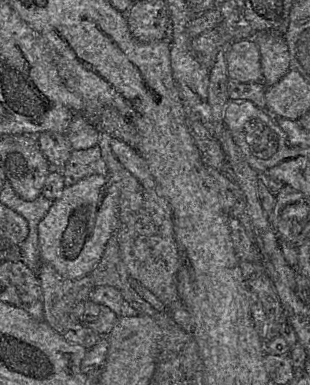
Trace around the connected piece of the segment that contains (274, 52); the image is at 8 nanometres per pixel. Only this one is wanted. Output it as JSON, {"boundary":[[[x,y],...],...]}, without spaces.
{"boundary":[[[278,31],[256,32],[253,40],[260,51],[262,82],[271,87],[291,68],[287,42]]]}

